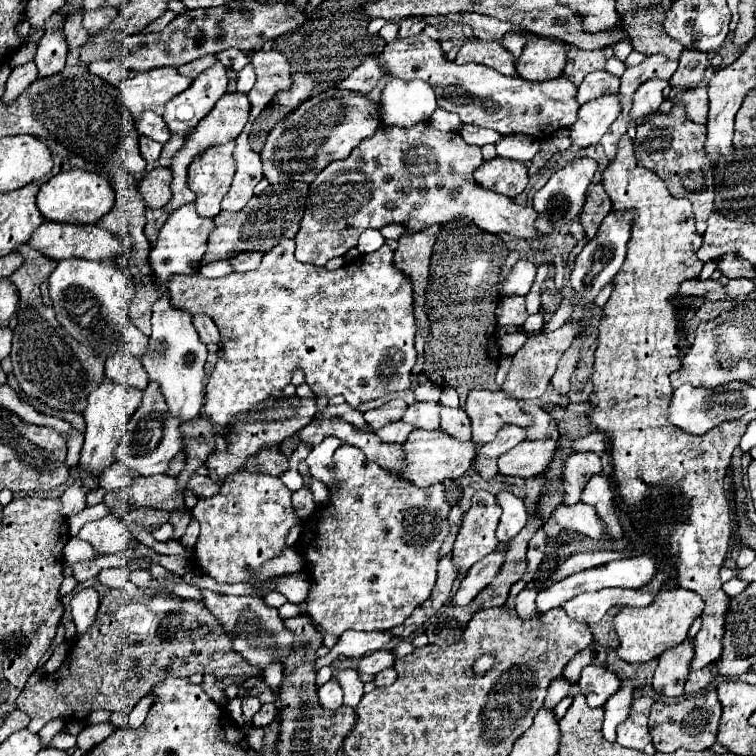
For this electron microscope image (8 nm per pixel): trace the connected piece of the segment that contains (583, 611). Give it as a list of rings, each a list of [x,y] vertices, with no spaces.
[[[601,589],[595,593],[581,593],[565,601],[561,607],[575,621],[593,625],[599,623],[613,605],[649,605],[651,599],[651,593],[641,593],[635,589]]]

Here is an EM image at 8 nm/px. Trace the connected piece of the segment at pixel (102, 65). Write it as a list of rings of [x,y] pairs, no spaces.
[[[95,61],[95,63],[89,63],[89,71],[115,87],[117,83],[121,83],[121,79],[129,75],[129,69],[121,61]]]

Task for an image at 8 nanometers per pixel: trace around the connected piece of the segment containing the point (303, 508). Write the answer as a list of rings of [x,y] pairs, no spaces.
[[[303,485],[299,491],[293,493],[293,505],[301,513],[301,517],[309,517],[309,515],[315,513],[313,493],[311,493],[311,489],[307,485]]]

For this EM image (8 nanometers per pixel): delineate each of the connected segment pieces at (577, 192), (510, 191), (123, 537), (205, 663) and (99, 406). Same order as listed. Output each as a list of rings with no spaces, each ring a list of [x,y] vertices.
[[[583,157],[583,159],[575,159],[575,161],[567,163],[563,169],[559,169],[557,173],[551,175],[547,185],[543,189],[539,189],[533,197],[533,209],[537,211],[537,219],[535,219],[537,233],[541,233],[541,235],[557,233],[581,213],[583,203],[585,203],[585,193],[593,179],[595,169],[597,169],[597,161]]]
[[[493,157],[489,161],[483,161],[483,165],[473,173],[473,179],[479,181],[483,187],[491,187],[493,191],[507,197],[523,193],[529,183],[527,167],[521,161],[505,157]]]
[[[113,515],[85,523],[75,537],[87,541],[97,555],[121,553],[133,539],[125,523]]]
[[[111,589],[99,605],[97,617],[93,627],[75,639],[75,645],[71,647],[69,655],[61,663],[61,667],[49,675],[43,675],[37,683],[25,687],[21,695],[17,697],[17,709],[27,713],[31,717],[27,729],[31,733],[37,733],[45,723],[53,719],[63,721],[83,721],[93,711],[107,709],[107,711],[125,711],[131,713],[131,709],[137,705],[141,697],[145,697],[151,687],[165,681],[167,677],[189,677],[193,673],[201,675],[215,675],[217,679],[229,677],[229,675],[261,675],[261,669],[249,665],[237,651],[231,649],[229,637],[225,637],[223,627],[209,615],[209,609],[203,603],[177,599],[177,597],[147,597],[141,599],[129,597],[119,589]]]
[[[105,377],[87,397],[87,407],[83,411],[85,417],[85,445],[81,451],[81,461],[79,461],[79,469],[81,475],[85,471],[91,471],[95,477],[101,475],[101,467],[105,467],[105,463],[113,461],[113,451],[117,447],[117,443],[121,441],[121,435],[125,431],[125,423],[133,417],[133,413],[137,411],[139,403],[141,403],[141,389],[137,387],[125,387],[109,377]]]

